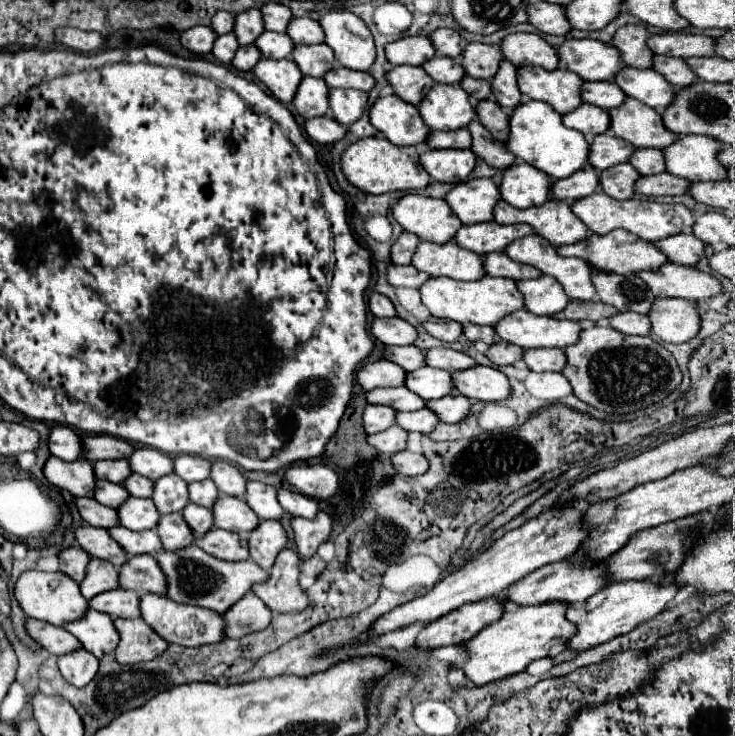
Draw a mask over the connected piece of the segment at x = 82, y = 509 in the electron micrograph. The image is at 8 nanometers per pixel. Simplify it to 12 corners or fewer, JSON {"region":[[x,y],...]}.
{"region":[[75,497],[81,519],[87,525],[119,525],[117,511],[95,499]]}

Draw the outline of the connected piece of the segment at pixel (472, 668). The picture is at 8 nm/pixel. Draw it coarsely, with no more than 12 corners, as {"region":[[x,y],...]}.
{"region":[[567,603],[517,605],[465,643],[477,687],[565,647]]}

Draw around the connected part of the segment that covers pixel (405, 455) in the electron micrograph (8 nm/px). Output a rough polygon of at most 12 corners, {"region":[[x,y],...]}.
{"region":[[421,453],[391,455],[397,473],[421,475],[429,467]]}

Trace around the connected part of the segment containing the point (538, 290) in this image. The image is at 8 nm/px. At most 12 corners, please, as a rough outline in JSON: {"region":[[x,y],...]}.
{"region":[[545,275],[519,281],[523,309],[553,315],[569,303],[559,283]]}

